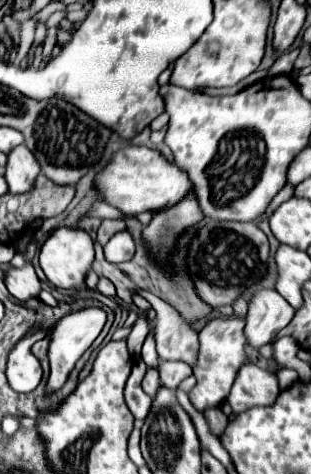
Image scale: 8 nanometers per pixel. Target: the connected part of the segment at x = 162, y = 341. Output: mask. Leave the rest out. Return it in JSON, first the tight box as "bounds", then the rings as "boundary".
{"bounds":[139,291,199,367],"boundary":[[[139,291],[147,297],[157,311],[157,325],[155,325],[155,339],[157,339],[157,353],[163,361],[185,361],[191,367],[199,355],[199,339],[197,331],[193,331],[187,321],[165,301],[159,297]]]}

